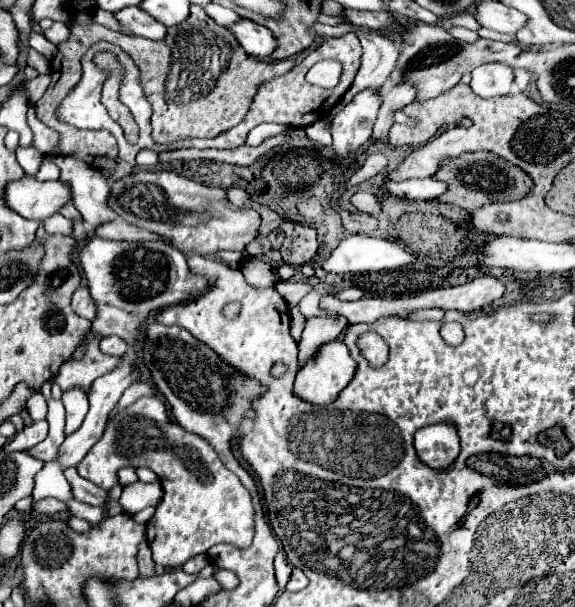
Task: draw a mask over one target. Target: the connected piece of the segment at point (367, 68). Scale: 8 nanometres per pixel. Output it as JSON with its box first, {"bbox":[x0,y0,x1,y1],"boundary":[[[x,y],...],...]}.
{"bbox":[328,32,398,126],"boundary":[[[356,32],[360,42],[362,42],[362,66],[356,74],[354,84],[350,90],[342,96],[342,100],[332,108],[332,114],[328,116],[328,126],[332,122],[332,116],[342,110],[342,106],[354,98],[364,88],[380,88],[384,80],[392,74],[396,62],[398,62],[398,46],[390,42],[388,38],[376,36],[376,34],[366,34],[366,32]]]}

